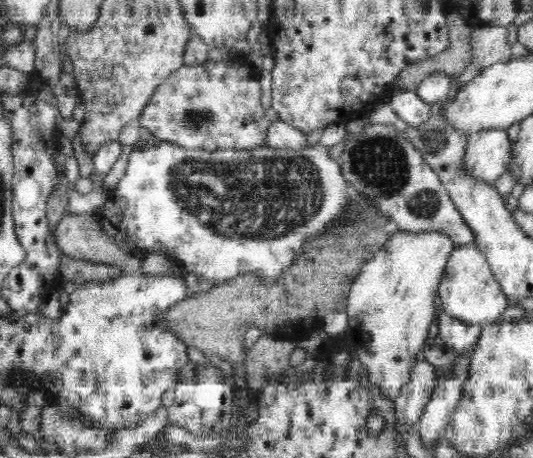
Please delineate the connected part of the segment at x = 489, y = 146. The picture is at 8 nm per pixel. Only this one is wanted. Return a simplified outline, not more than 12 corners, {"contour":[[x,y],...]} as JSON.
{"contour":[[506,128],[471,133],[468,170],[495,183],[508,171],[514,141]]}

